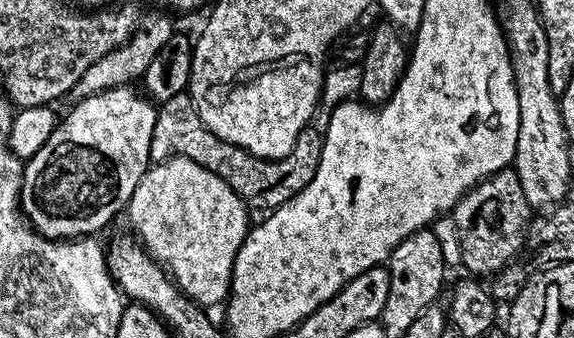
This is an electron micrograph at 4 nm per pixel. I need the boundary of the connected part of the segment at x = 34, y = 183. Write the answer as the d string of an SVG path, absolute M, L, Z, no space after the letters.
M132 85L113 87L82 98L69 115L62 117L57 130L24 163L21 171L21 213L26 222L45 238L72 240L96 235L117 213L129 205L131 196L151 163L151 136L155 132L158 107Z

